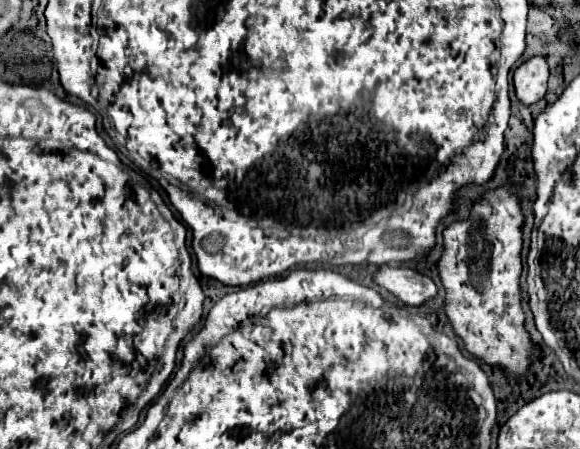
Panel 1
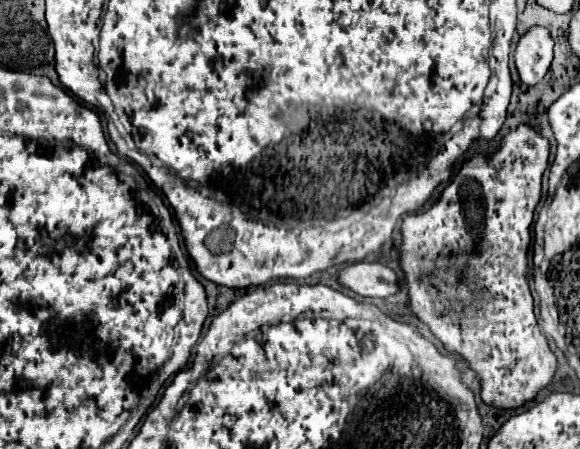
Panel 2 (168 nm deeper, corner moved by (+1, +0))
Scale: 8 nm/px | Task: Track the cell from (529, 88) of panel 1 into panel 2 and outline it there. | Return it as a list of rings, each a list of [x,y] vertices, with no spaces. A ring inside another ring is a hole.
[[[534,26],[518,42],[514,52],[514,64],[522,84],[536,86],[546,76],[552,62],[552,38],[548,28]]]

